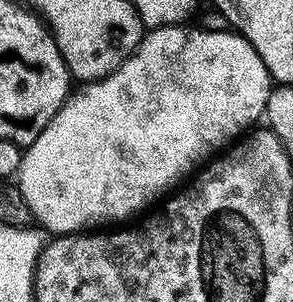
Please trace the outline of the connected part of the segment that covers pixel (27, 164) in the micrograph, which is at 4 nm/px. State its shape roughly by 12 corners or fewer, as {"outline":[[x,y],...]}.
{"outline":[[155,28],[16,180],[55,237],[153,209],[265,117],[234,30]]}

